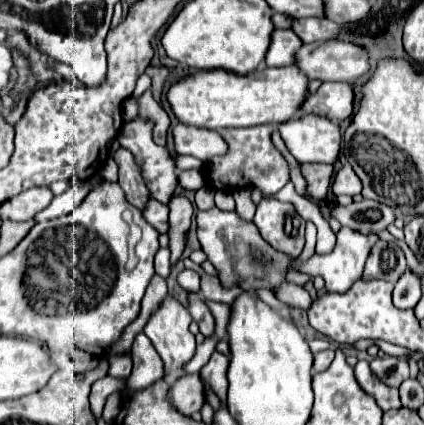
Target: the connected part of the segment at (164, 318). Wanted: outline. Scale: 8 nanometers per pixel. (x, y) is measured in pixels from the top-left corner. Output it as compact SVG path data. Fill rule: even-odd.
M167 296L163 300L163 304L159 306L159 310L153 312L153 316L149 318L149 322L143 330L149 336L149 340L153 342L157 354L163 360L163 366L165 366L165 376L163 378L171 384L185 374L185 370L183 370L185 364L195 356L195 336L191 334L189 324L191 324L189 310L181 302L177 302L173 296Z

